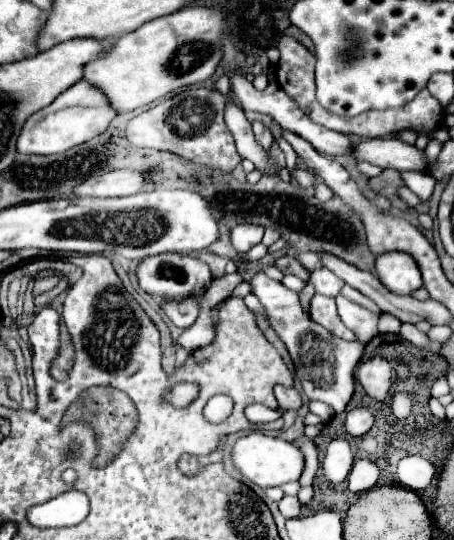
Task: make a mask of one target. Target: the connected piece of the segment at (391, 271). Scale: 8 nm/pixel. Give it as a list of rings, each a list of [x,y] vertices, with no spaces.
[[[389,252],[377,256],[375,270],[379,280],[395,294],[411,294],[413,290],[421,288],[421,272],[419,266],[409,254]]]

